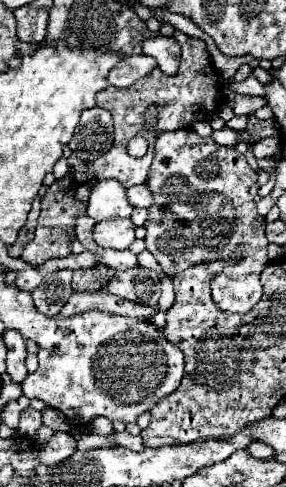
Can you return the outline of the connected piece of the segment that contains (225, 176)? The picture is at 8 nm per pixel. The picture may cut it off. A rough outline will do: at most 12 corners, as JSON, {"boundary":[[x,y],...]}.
{"boundary":[[193,130],[163,132],[145,248],[177,274],[227,260],[219,310],[263,296],[257,172]]}

